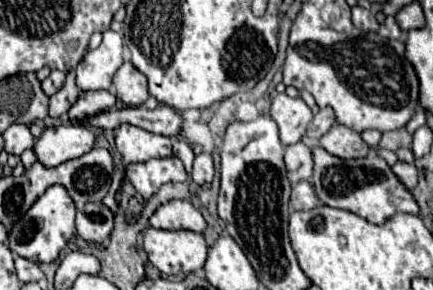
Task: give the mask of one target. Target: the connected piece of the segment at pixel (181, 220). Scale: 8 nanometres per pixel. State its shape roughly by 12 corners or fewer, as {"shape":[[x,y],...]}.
{"shape":[[181,199],[161,205],[149,223],[155,229],[205,233],[201,211]]}

